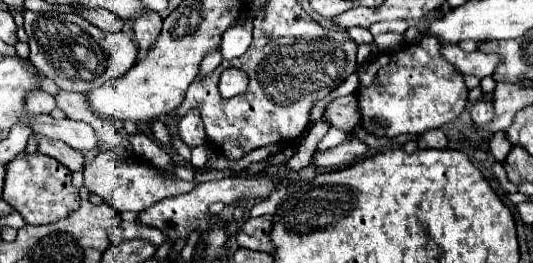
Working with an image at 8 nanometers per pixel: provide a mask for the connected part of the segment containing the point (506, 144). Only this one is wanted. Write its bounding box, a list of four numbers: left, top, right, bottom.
[489,132,511,162]

